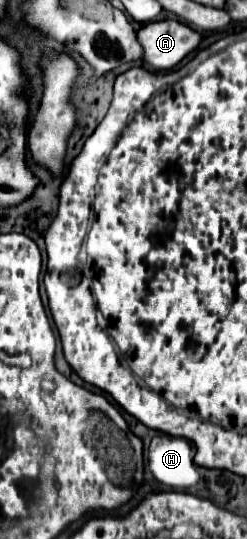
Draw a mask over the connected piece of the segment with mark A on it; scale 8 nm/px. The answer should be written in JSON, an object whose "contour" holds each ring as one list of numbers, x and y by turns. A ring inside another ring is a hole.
{"contour":[[179,20,149,22,137,32,137,36,145,50,143,60,155,70,171,70,203,40,197,30]]}

